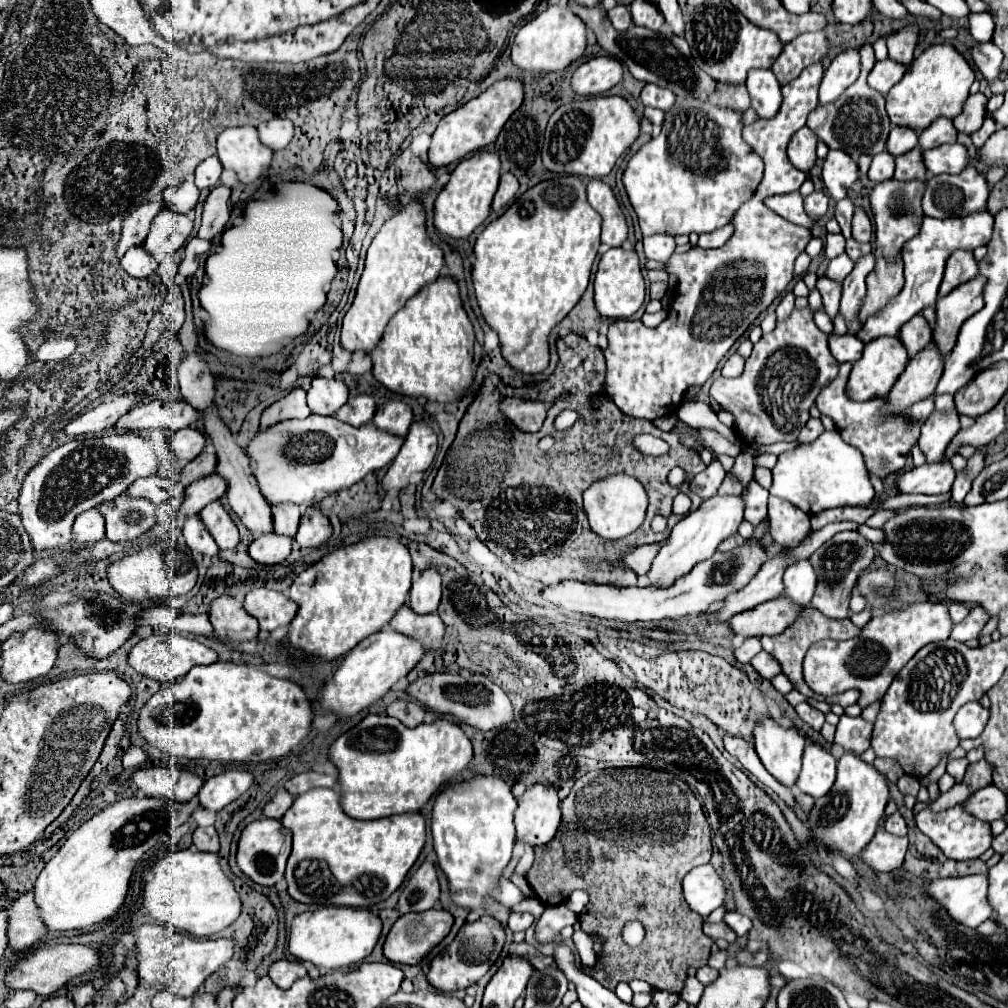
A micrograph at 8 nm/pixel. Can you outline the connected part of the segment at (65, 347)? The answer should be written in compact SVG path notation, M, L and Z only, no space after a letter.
M60 339L60 341L46 341L40 345L35 357L40 361L62 361L70 357L76 349L76 343L72 339Z

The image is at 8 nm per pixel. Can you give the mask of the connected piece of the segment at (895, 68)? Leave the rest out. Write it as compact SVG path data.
M886 59L886 61L878 61L874 65L874 69L870 71L868 75L868 85L882 93L882 95L888 95L888 91L902 79L902 73L906 71L908 67L904 65L896 65L892 59Z

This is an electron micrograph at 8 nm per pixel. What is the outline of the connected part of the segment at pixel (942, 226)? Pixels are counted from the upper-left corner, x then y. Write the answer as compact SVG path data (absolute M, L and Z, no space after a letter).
M988 211L974 213L972 217L954 217L954 219L924 217L920 233L914 239L906 241L904 247L902 247L904 277L906 277L904 289L896 297L892 297L886 303L886 307L880 309L880 313L874 313L872 317L868 317L868 321L860 329L858 337L864 343L870 343L872 339L882 337L882 335L892 335L894 337L894 335L900 333L900 327L908 319L912 319L924 307L934 305L936 295L938 295L938 287L940 287L940 281L942 281L942 275L944 275L946 259L956 249L974 251L980 245L988 245L988 241L992 239L992 225L994 225L994 217Z

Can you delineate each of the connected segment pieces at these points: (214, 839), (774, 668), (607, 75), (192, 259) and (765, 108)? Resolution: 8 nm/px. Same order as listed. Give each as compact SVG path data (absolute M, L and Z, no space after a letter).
M198 827L194 831L194 847L198 851L212 851L218 853L220 849L220 841L218 841L218 833L214 827Z
M760 651L760 653L752 659L752 667L754 667L764 679L772 679L772 677L776 677L776 675L780 673L780 663L778 663L772 655L768 655L768 653L764 653L764 651Z
M592 57L572 75L572 91L580 97L602 95L622 81L622 63L614 57Z
M192 237L186 245L186 255L184 255L184 261L178 267L178 273L182 277L190 277L198 269L198 263L208 249L210 249L210 241L200 239L200 237Z
M754 69L748 73L746 87L750 95L750 109L754 109L758 119L774 119L782 105L782 91L774 73L770 69Z

